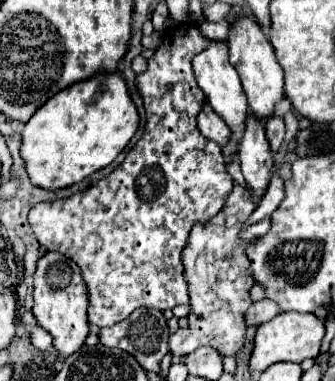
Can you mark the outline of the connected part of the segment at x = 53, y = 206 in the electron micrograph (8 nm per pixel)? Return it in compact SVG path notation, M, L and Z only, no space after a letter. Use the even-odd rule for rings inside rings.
M194 25L168 27L162 43L148 59L148 69L142 75L136 75L134 81L144 99L146 127L126 159L94 187L62 201L38 203L28 215L32 231L46 251L58 251L80 267L88 287L88 323L100 329L128 319L138 307L166 311L188 303L182 251L188 243L190 229L196 223L208 223L208 219L224 207L228 191L234 187L232 177L226 173L220 147L204 139L196 127L196 115L204 105L204 93L192 71L192 57L206 49L208 43L210 41L204 39ZM168 83L172 83L172 89L166 87Z

